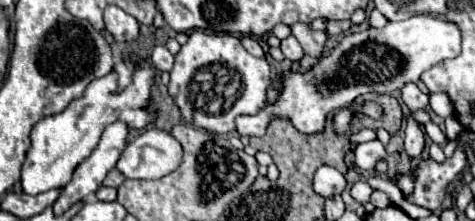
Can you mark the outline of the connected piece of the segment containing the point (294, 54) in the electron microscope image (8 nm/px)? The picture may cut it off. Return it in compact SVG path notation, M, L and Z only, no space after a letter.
M292 35L280 41L280 49L282 49L282 53L284 53L290 61L300 61L300 59L302 59L302 55L304 55L304 51L302 51L300 43L298 43L298 41L296 41L296 37L292 37Z

